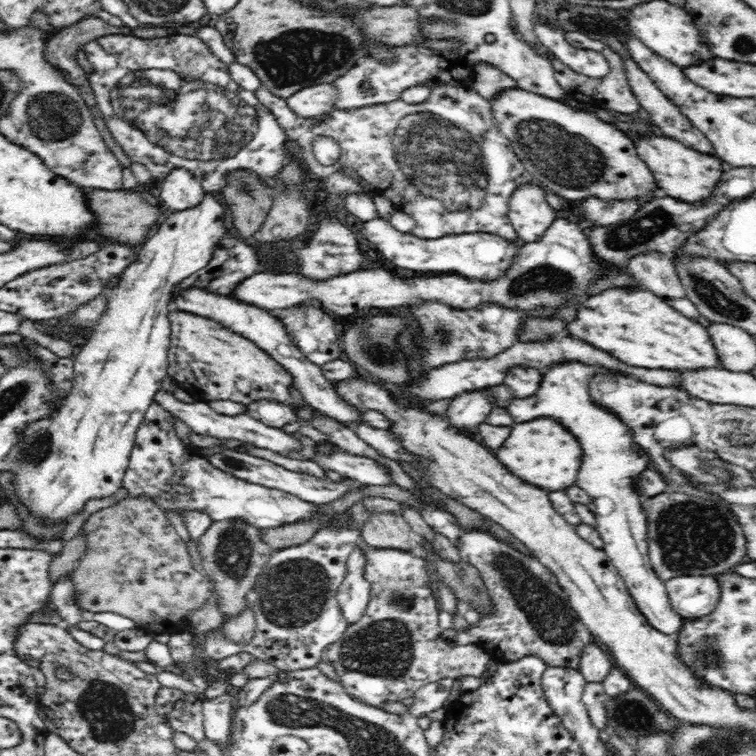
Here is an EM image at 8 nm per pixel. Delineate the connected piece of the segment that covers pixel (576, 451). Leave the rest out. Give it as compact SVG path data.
M548 416L516 424L508 440L496 450L495 456L518 478L548 492L554 492L564 491L576 482L576 474L582 462L582 448L564 426L560 426L557 420Z

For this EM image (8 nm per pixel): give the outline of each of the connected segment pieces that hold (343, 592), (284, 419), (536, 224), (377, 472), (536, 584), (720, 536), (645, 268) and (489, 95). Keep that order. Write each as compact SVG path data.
M358 545L347 558L347 573L336 593L338 605L348 625L361 619L370 598L371 584L364 576L364 566L366 555L362 551L362 546Z
M260 399L245 405L245 407L246 413L252 418L259 420L268 426L281 428L284 424L294 421L298 421L300 424L307 424L307 422L299 420L294 409L290 407L289 402L281 403Z
M526 184L522 188L518 188L509 200L509 218L512 227L518 233L521 244L530 244L540 240L544 236L544 231L556 220L556 211L546 201L547 190L544 190L536 184Z
M316 447L316 463L322 468L337 472L346 479L352 479L368 486L394 485L392 475L382 463L372 458L350 455L341 448L332 448L328 455L320 455Z
M477 528L462 530L462 536L458 536L456 546L461 560L478 569L495 609L487 615L481 614L479 621L470 625L465 631L458 632L452 627L442 630L441 636L457 645L482 647L497 663L507 661L512 664L526 656L536 656L542 659L548 667L579 669L580 656L583 654L584 646L596 642L595 636L586 628L586 625L570 606L569 596L560 586L554 573L550 572L538 558L518 552L511 544L498 540L485 530Z
M668 492L657 494L645 499L646 523L648 523L648 540L650 563L660 580L666 582L675 576L710 576L720 575L728 568L740 564L746 556L746 537L742 525L734 516L732 506L714 497L707 500L693 498L682 492Z
M658 252L640 254L634 256L628 262L628 268L632 276L636 276L634 280L650 290L656 292L656 296L664 298L666 304L670 304L672 308L678 308L678 312L682 312L684 316L690 318L700 318L698 308L686 298L686 292L676 276L676 267L672 261L674 256L664 255Z
M476 63L472 74L472 89L489 101L500 91L518 87L512 77L488 63Z

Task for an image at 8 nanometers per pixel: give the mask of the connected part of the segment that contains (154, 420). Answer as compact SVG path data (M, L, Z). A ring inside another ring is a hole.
M156 402L147 408L136 432L134 448L130 452L128 468L122 480L122 486L128 490L128 497L148 495L164 512L176 511L182 515L184 511L202 511L210 515L212 522L240 519L259 529L318 518L316 512L320 510L320 505L300 500L281 490L240 480L216 468L190 444L178 438L174 430L176 419Z

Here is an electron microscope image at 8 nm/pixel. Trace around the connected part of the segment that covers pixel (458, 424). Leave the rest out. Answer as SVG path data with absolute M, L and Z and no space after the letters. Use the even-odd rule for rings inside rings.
M487 390L466 391L450 399L447 421L456 431L470 430L482 424L494 407Z

